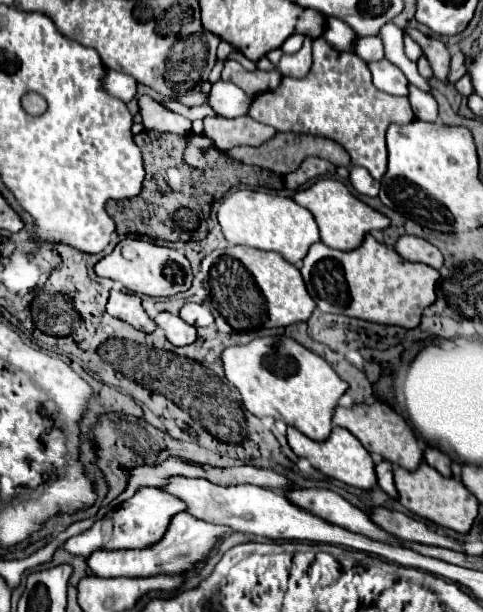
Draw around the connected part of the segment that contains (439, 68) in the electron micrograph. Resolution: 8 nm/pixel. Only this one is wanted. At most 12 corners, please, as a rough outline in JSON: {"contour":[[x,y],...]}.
{"contour":[[416,28],[404,32],[422,48],[434,76],[448,82],[450,52]]}

